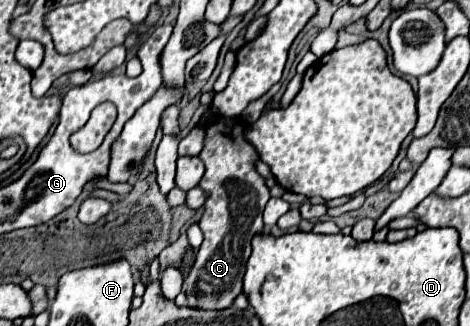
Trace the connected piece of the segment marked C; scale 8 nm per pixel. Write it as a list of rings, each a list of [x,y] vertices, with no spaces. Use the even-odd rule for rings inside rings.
[[[216,117],[216,121],[206,127],[204,149],[198,155],[206,165],[206,173],[198,183],[208,195],[204,215],[200,219],[204,243],[196,253],[192,273],[184,279],[188,305],[192,307],[226,309],[232,305],[234,297],[242,293],[242,277],[250,257],[250,241],[264,229],[262,211],[270,199],[270,193],[266,179],[256,171],[260,155],[254,145],[244,139],[246,127],[248,125],[238,117]]]

